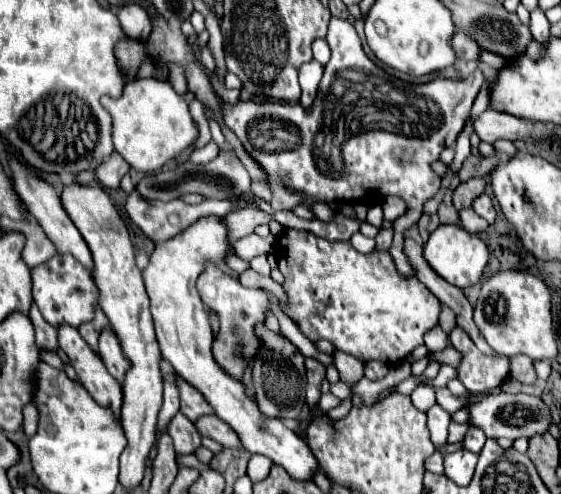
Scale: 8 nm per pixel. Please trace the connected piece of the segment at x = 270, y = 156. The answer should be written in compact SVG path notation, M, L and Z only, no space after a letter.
M332 18L326 34L326 42L332 50L330 62L324 66L324 78L320 82L318 96L310 110L292 102L258 102L254 98L238 100L236 104L222 102L222 122L228 130L236 134L244 150L266 170L270 176L278 176L290 190L306 196L304 204L314 202L364 202L374 204L382 198L394 194L408 202L410 210L394 222L394 242L390 246L390 256L398 266L398 274L406 278L416 278L414 266L404 254L404 230L418 222L422 216L422 206L440 188L440 176L432 172L430 164L438 160L444 148L454 146L458 134L470 116L472 102L478 94L474 90L484 82L484 74L478 68L466 80L446 80L436 78L428 84L408 84L394 76L388 76L378 68L362 50L360 38L348 20Z

